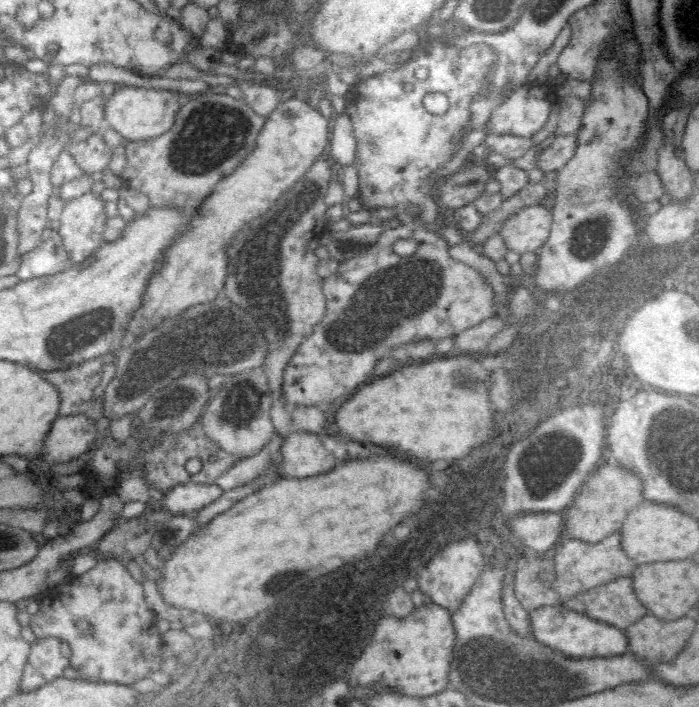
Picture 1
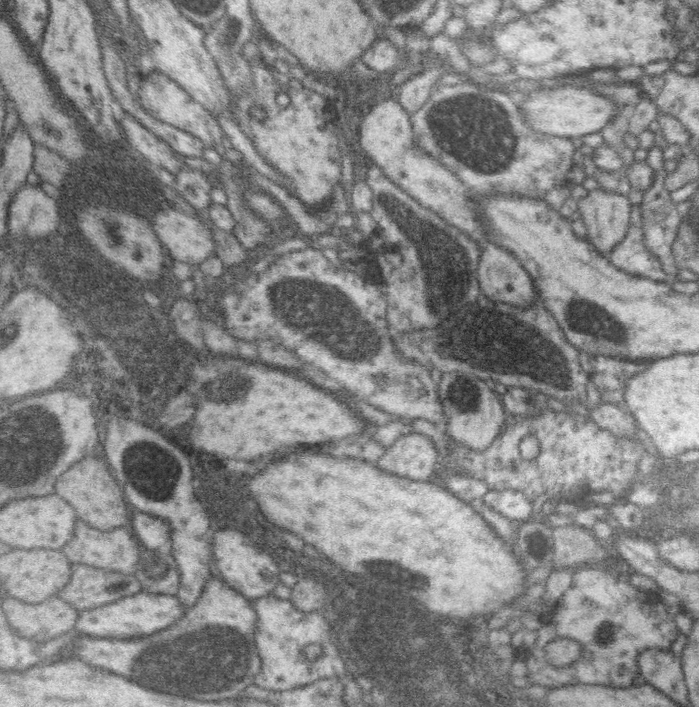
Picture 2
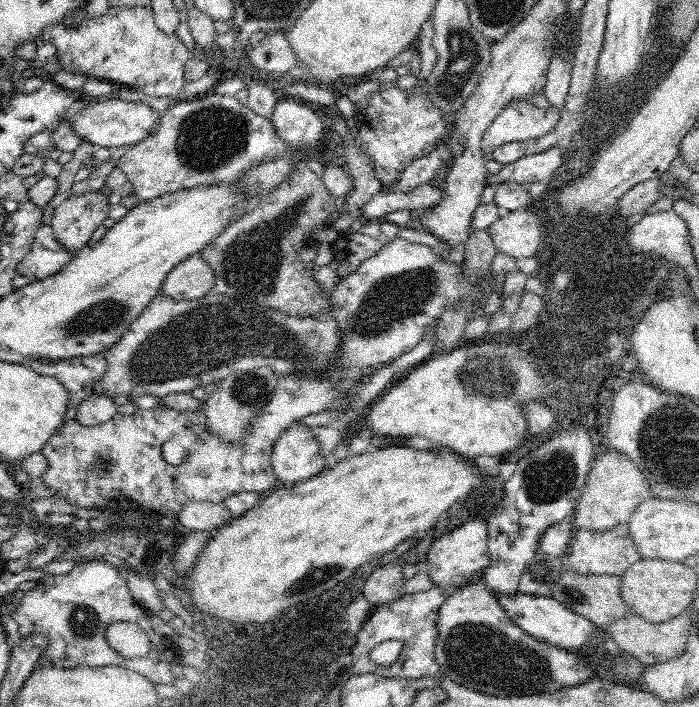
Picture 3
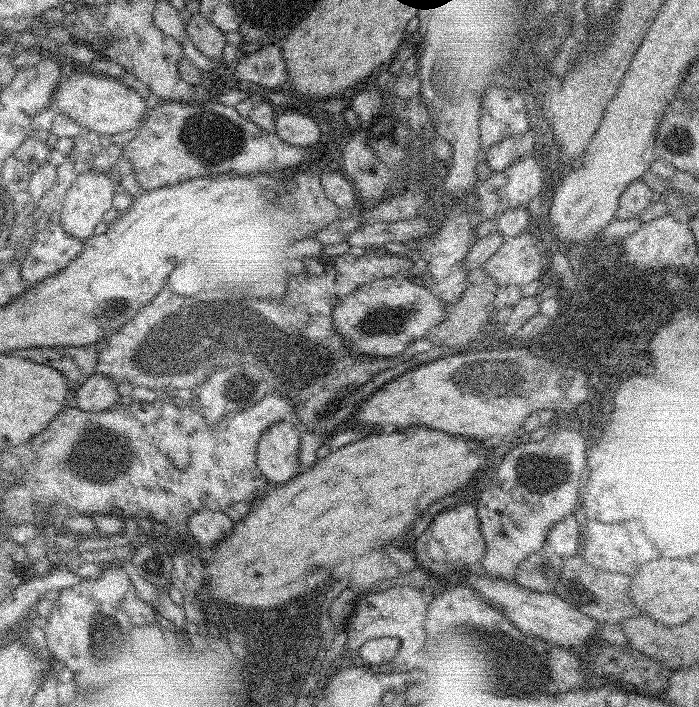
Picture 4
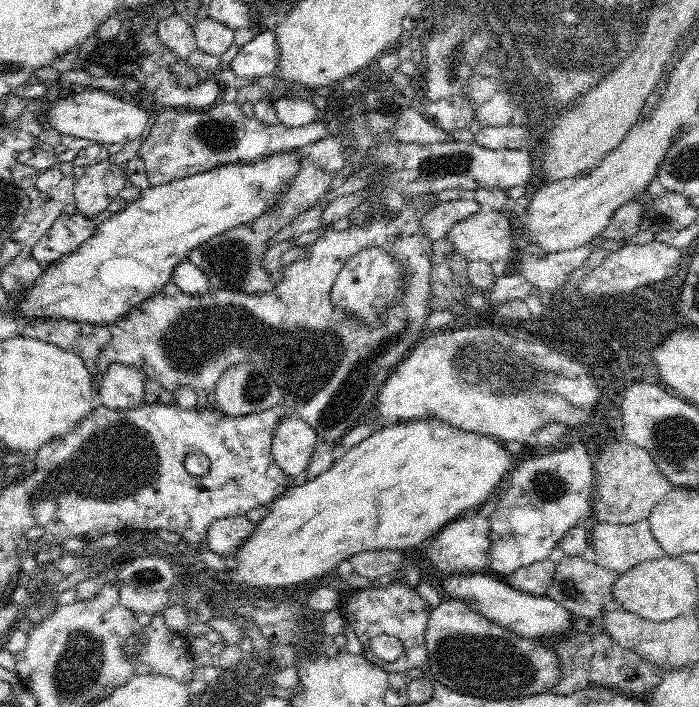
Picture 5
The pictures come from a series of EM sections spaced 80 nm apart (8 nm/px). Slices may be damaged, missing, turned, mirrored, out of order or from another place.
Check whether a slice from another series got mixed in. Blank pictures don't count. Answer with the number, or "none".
none

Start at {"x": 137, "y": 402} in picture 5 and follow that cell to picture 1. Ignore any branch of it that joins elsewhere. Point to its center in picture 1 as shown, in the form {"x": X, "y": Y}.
{"x": 70, "y": 437}

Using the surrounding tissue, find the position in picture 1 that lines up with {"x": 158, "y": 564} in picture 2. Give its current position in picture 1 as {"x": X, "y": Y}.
{"x": 540, "y": 573}

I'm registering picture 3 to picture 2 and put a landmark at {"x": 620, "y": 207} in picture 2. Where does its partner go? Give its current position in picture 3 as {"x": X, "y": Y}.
{"x": 62, "y": 216}

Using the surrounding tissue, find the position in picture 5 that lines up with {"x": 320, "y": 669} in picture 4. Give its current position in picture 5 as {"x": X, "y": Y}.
{"x": 329, "y": 654}

